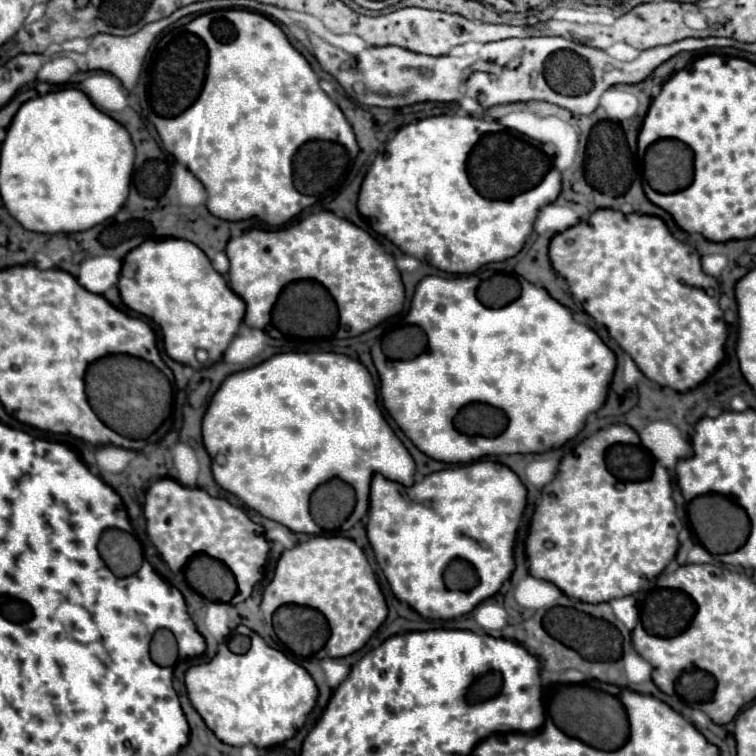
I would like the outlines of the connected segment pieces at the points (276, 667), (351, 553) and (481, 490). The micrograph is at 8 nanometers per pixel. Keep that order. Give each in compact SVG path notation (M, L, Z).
M245 625L234 631L235 635L250 633L251 648L245 654L233 654L223 642L213 660L191 666L185 672L185 688L191 706L221 742L267 748L289 740L305 724L317 700L317 686L303 666L289 660L283 652L269 648L261 636Z
M315 536L281 554L275 576L263 590L261 612L269 620L281 604L311 606L327 618L331 636L315 658L343 658L361 650L387 618L384 595L363 550L343 536Z
M489 460L425 476L417 482L417 500L411 488L399 486L375 474L367 514L367 538L393 594L423 618L451 620L469 614L479 602L491 598L515 568L513 542L525 508L525 486L513 470Z

